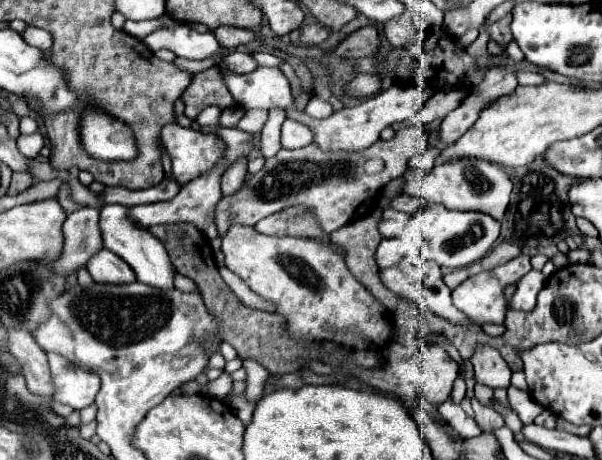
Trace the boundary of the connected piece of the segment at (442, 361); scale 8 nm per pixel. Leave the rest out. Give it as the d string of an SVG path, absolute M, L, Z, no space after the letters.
M429 343L405 361L389 361L389 371L417 389L417 395L429 405L439 407L451 395L457 379L457 363L443 351L441 345Z

